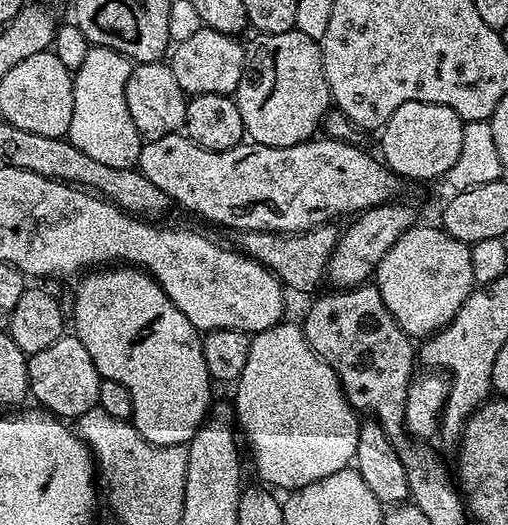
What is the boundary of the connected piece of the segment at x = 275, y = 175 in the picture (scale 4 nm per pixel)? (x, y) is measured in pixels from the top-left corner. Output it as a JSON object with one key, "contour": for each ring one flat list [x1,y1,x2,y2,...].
{"contour":[[178,132,146,141,141,147,137,166,141,174,147,176,155,188,163,188,176,205,178,202,186,206,191,213,217,226,226,226,236,232,271,230,279,234,300,234,316,226,336,223,336,218,344,214,357,216,372,206,383,205,396,195,393,193,399,185,398,179,391,176,384,161,377,156,372,158,367,151,353,145,350,141,339,142,321,136,294,146,242,144,230,150,208,150]]}

